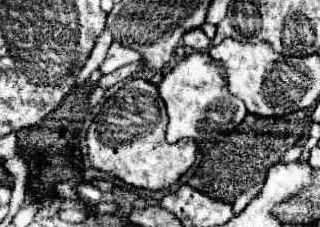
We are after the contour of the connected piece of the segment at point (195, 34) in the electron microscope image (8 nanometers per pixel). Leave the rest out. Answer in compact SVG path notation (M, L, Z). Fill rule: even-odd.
M195 29L195 31L187 31L183 35L183 43L195 51L207 51L211 47L211 39L201 31L201 29Z

